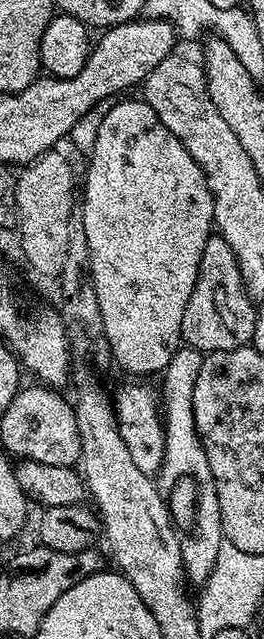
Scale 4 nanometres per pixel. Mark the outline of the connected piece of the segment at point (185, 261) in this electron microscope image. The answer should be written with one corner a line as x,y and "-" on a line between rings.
143,99
137,101
121,101
118,105
110,104
104,110
102,121
99,125
99,135
95,135
95,147
88,154
89,170
85,173
85,198
80,198
79,208
83,219
83,231
87,235
87,247
89,248
88,276
101,312
101,331
105,334
109,344
109,352
112,360
117,361
129,373
138,373
138,378
145,379
148,373
164,374
167,363
171,363
171,355
175,355
177,349
182,348
181,328
183,327
183,311
187,311
187,299
191,299
191,291
195,287
195,279
199,273
199,259
203,255
203,247
207,239
214,232
213,222
213,197
208,190
205,173
197,165
195,159
184,149
179,141
163,125
159,115
148,106

